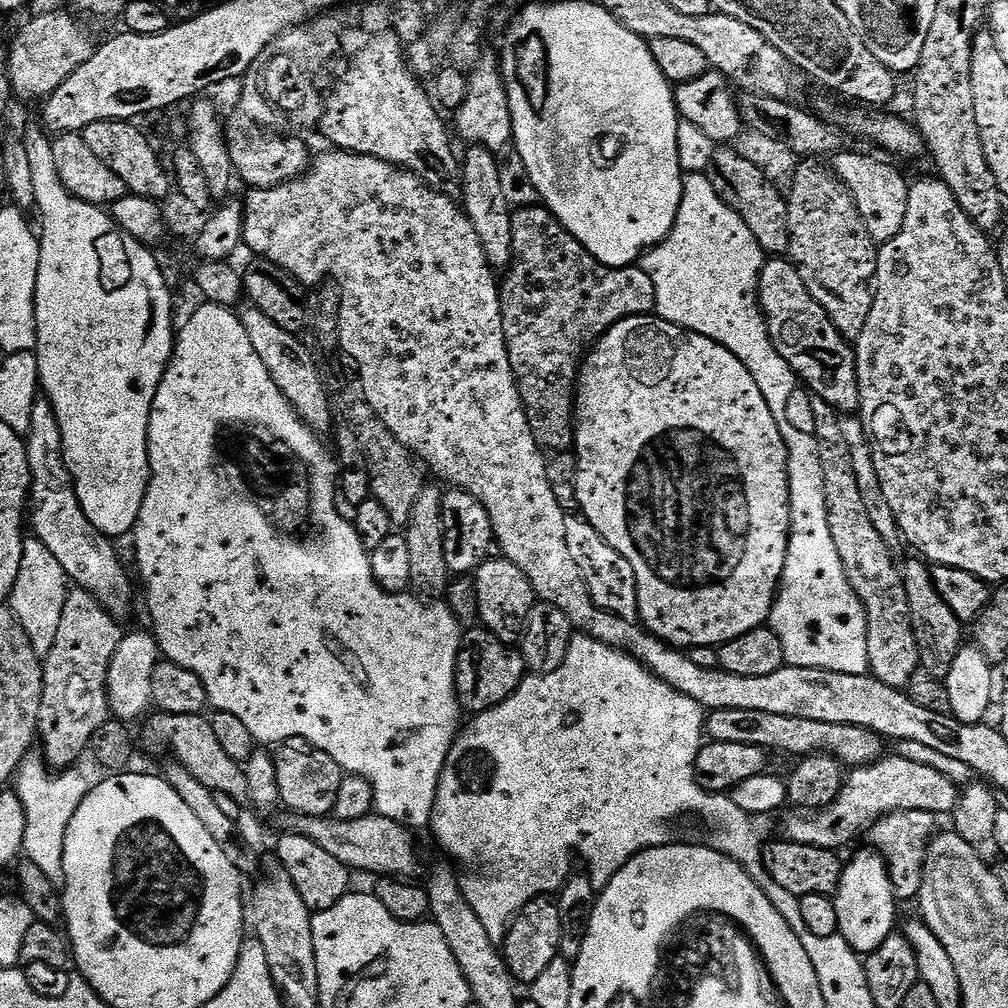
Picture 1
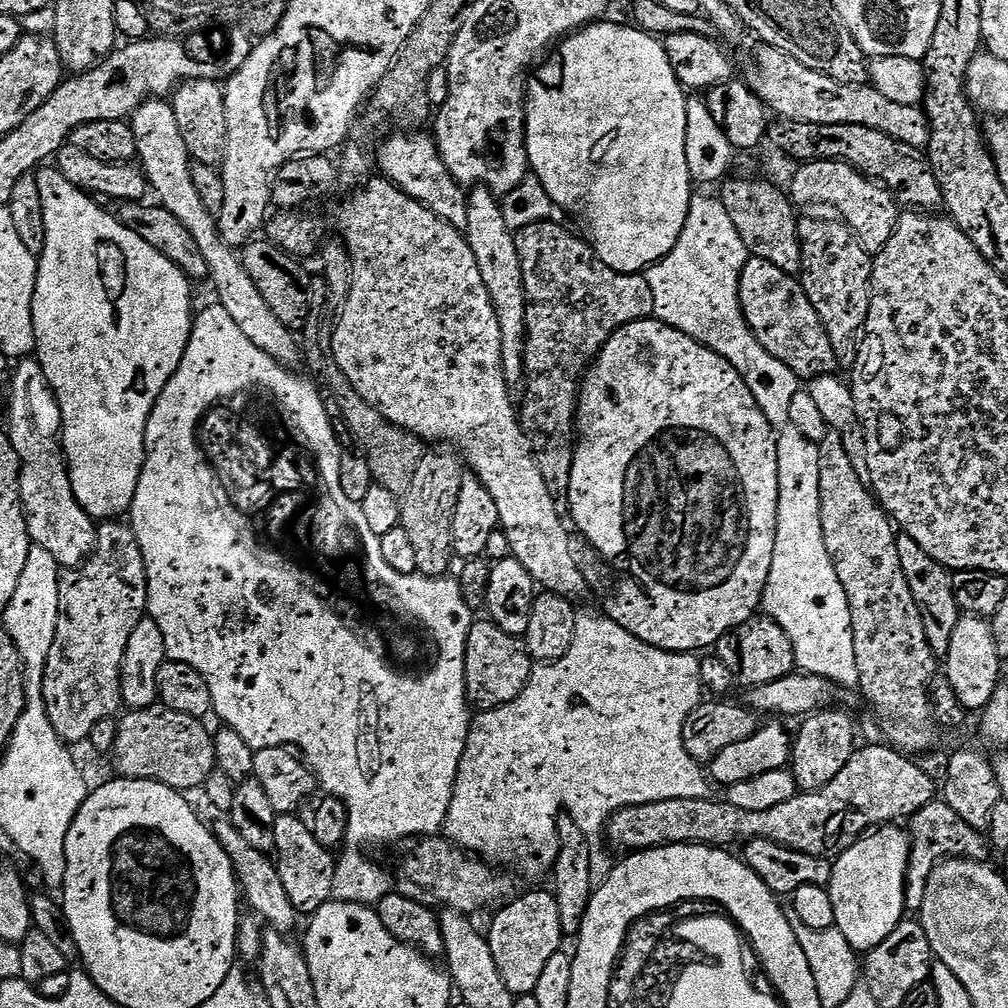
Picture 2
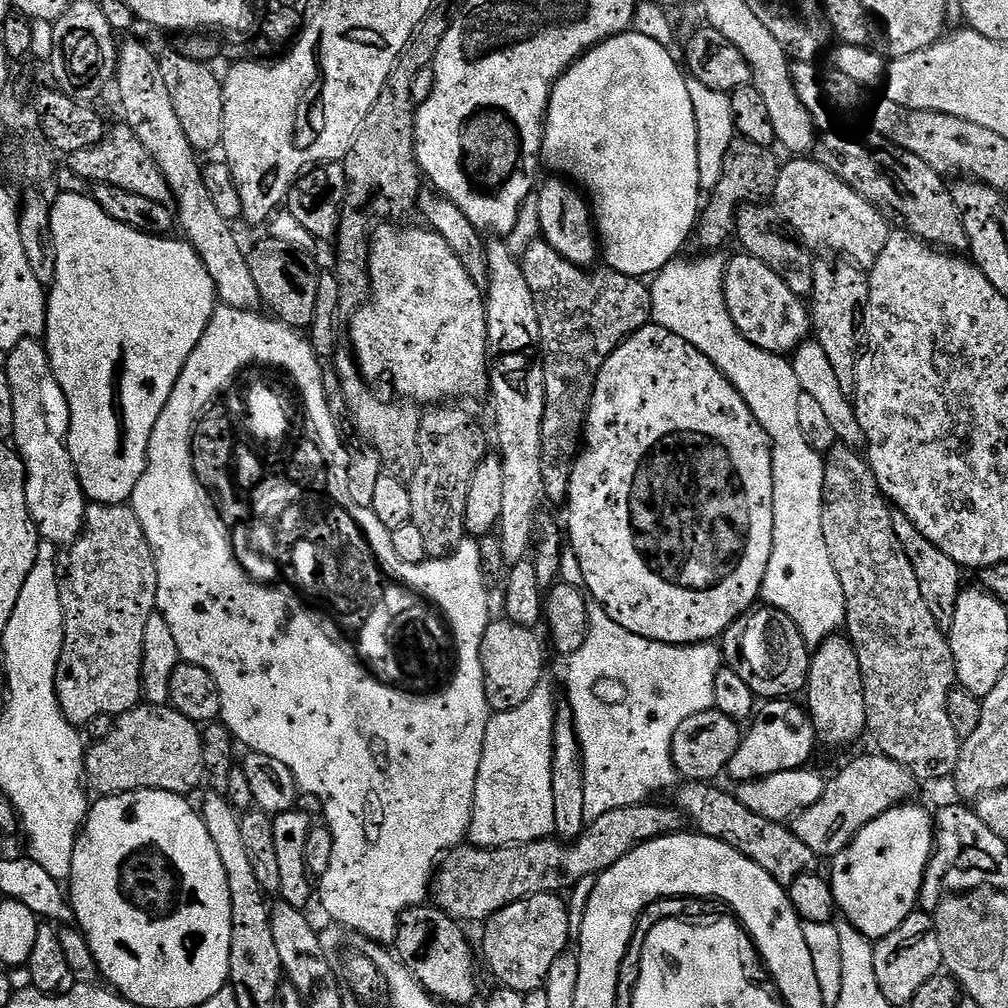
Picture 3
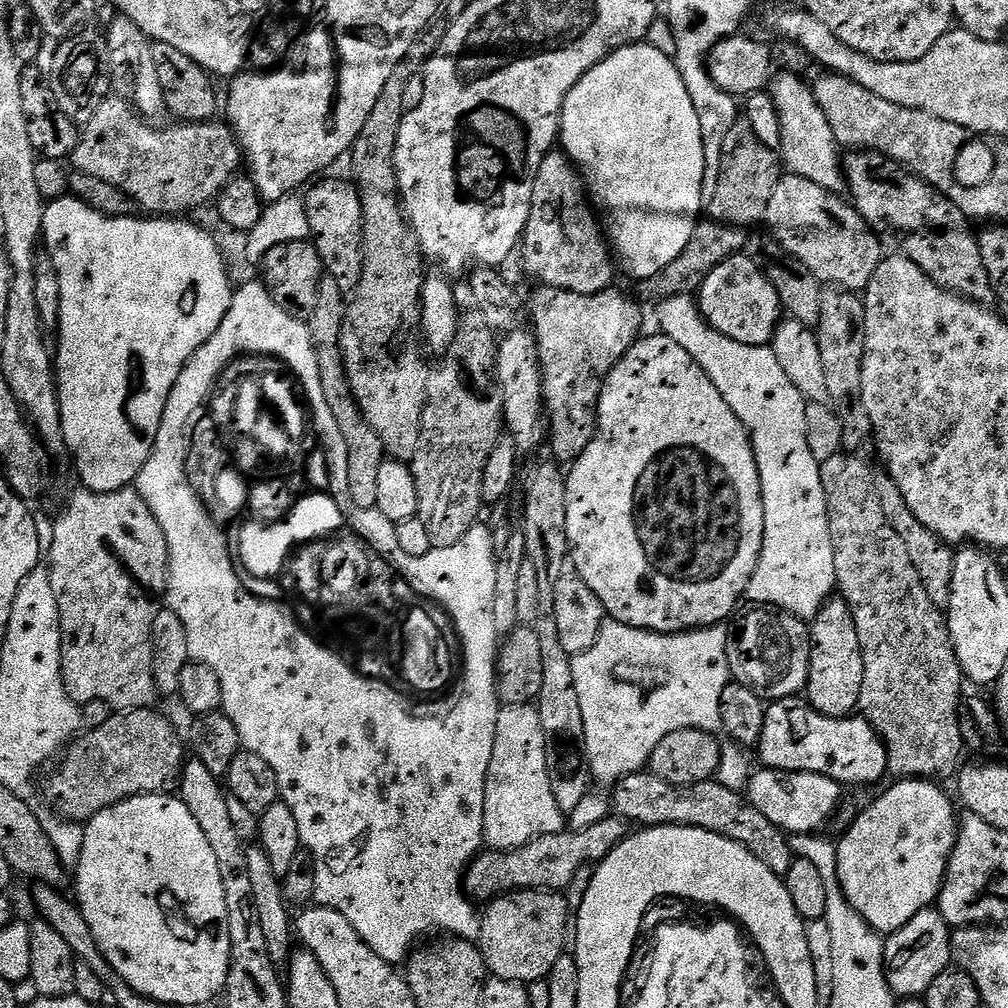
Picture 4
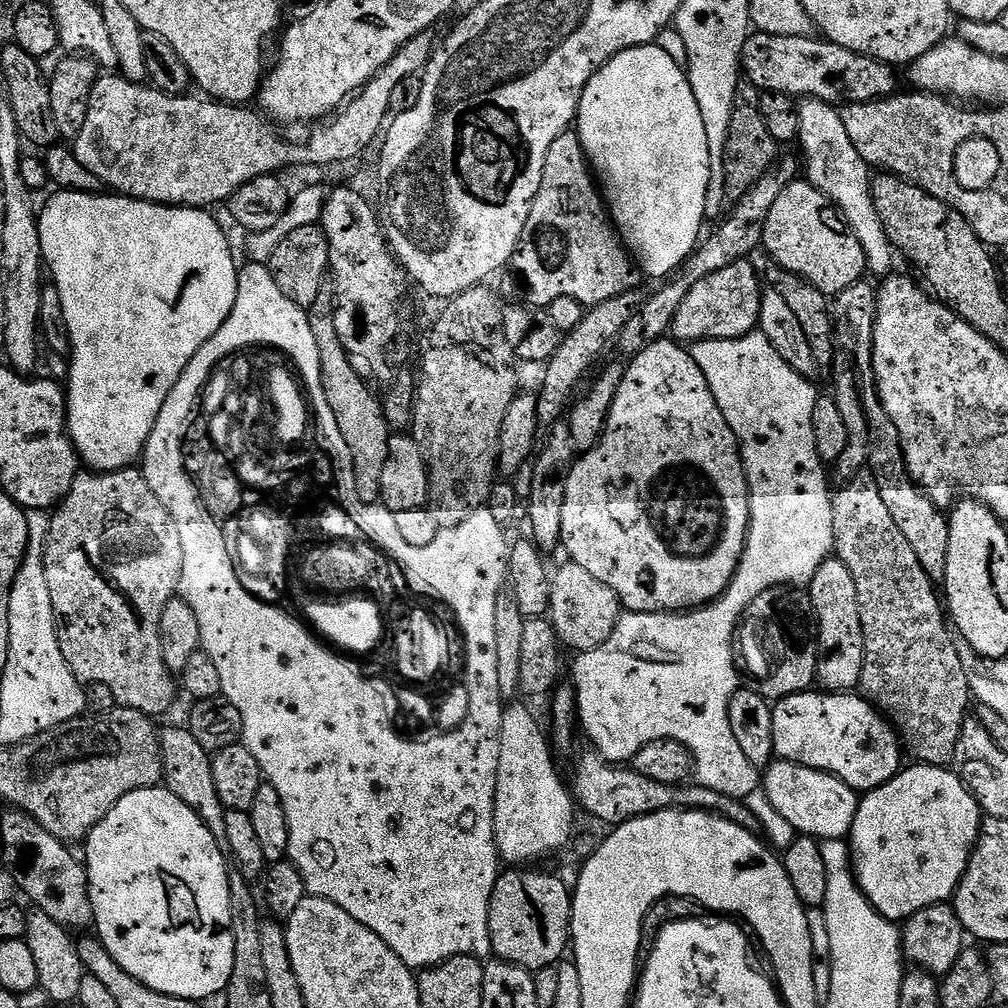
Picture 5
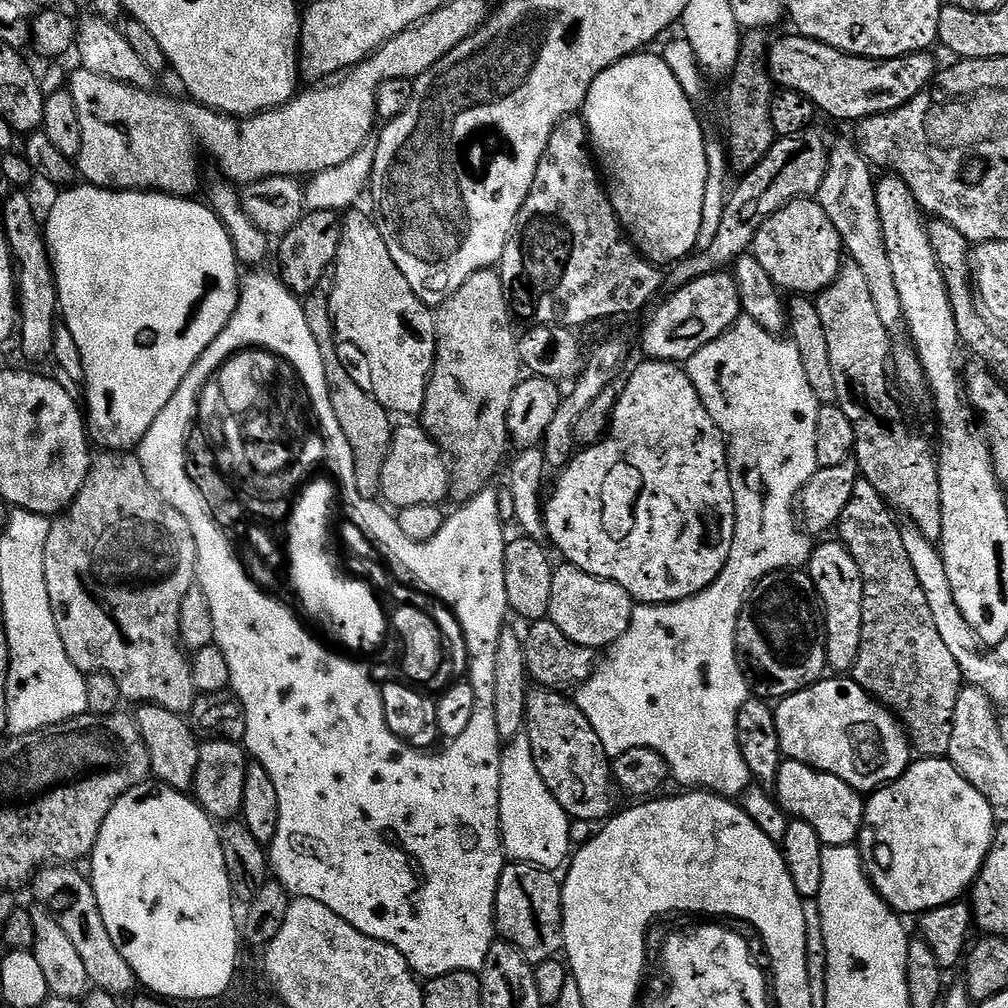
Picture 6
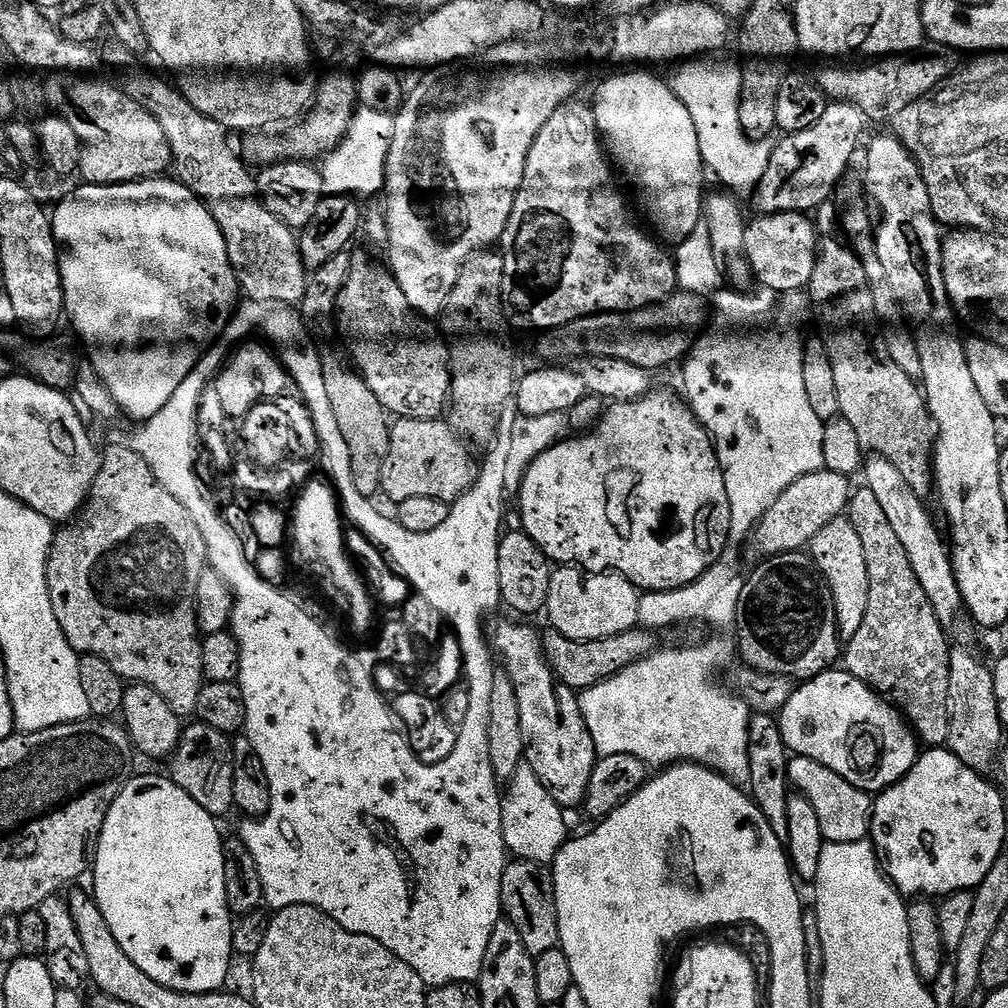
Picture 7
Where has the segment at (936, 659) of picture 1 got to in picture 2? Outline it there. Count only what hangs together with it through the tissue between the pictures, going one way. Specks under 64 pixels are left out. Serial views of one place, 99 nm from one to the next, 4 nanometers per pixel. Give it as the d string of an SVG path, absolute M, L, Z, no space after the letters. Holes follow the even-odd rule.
M900 534L896 537L898 546L898 558L902 558L902 570L906 574L906 582L910 582L910 590L914 594L914 602L924 619L926 626L926 638L930 646L936 651L937 657L947 657L950 650L950 640L954 638L954 626L958 626L962 615L958 602L956 601L956 591L952 588L953 573L949 569L941 566L914 538Z

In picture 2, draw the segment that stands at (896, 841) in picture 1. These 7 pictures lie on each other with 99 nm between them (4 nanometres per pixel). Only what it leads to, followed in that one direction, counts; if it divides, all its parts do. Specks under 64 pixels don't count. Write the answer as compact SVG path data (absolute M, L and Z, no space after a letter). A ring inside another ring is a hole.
M943 799L931 800L925 808L910 818L910 851L908 853L908 883L904 886L904 906L909 913L919 913L922 898L926 898L926 886L934 866L945 858L967 858L970 860L989 859L990 844L981 833L962 822L954 810Z

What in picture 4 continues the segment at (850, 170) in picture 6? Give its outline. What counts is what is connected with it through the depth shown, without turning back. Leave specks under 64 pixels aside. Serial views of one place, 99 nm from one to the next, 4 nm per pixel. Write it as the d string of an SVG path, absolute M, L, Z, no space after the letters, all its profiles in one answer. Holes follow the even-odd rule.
M777 71L773 75L770 91L782 122L782 142L778 151L787 171L810 178L831 192L843 193L846 181L842 167L842 146L836 140L822 106L818 106L818 98L814 98L812 84L792 72Z

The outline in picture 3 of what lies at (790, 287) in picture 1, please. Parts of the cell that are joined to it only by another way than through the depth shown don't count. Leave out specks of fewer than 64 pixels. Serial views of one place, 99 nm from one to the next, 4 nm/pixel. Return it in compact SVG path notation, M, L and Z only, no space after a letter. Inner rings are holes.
M739 254L727 261L724 270L724 297L734 326L754 346L767 352L791 354L809 339L812 318L807 303L770 266L758 262L758 258Z

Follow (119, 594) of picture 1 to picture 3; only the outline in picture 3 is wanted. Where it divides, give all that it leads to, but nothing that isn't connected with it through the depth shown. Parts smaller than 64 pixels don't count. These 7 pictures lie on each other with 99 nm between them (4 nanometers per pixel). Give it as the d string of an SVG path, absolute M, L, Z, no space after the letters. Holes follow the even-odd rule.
M39 339L18 342L18 346L7 353L6 360L8 365L3 365L2 371L8 375L14 410L10 440L24 462L26 506L40 531L41 541L71 546L84 530L86 497L66 439L70 426L66 394L62 394L62 386L58 386L58 378L54 378L48 350Z

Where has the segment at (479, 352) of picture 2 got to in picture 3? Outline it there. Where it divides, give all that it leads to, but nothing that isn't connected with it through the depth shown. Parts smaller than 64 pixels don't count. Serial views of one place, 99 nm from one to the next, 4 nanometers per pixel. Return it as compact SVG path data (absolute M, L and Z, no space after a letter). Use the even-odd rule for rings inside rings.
M392 222L377 223L368 242L368 273L372 290L368 303L350 318L350 347L360 375L369 382L389 376L393 390L400 395L397 397L417 406L464 402L467 396L487 397L490 392L490 349L485 293L477 287L470 274L466 274L466 266L458 262L458 254L450 250L446 238L427 226L400 227L404 226Z

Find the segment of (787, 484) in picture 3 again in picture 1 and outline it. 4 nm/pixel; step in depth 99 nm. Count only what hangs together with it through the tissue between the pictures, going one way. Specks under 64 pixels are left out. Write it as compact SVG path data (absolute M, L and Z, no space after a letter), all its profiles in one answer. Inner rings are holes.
M689 172L684 177L678 218L668 237L644 253L642 267L650 282L654 282L655 315L726 346L754 374L766 406L780 418L790 394L798 387L798 377L786 358L774 350L756 296L765 259L766 253L750 234L746 222L722 202L707 175ZM783 419L780 433L788 451L790 530L786 564L774 605L774 630L782 642L785 665L867 676L866 614L846 578L846 570L842 570L834 538L830 538L818 442L815 436L801 434Z

